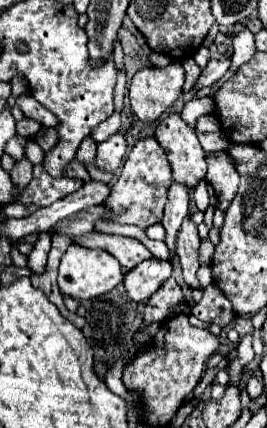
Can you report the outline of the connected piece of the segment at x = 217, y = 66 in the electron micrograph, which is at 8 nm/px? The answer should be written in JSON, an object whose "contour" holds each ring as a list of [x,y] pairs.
{"contour":[[[224,56],[220,60],[212,58],[208,62],[206,70],[202,70],[202,74],[200,74],[198,82],[196,82],[196,88],[206,88],[206,86],[212,86],[214,82],[218,82],[228,72],[230,64],[232,64],[232,56]]]}

